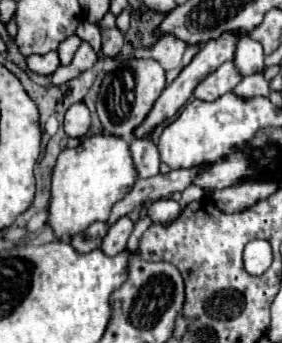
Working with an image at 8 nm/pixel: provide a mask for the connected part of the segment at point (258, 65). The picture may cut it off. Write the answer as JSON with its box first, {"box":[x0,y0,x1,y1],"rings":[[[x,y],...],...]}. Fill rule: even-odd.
{"box":[233,36,265,76],"rings":[[[241,36],[239,42],[237,42],[235,60],[233,60],[237,70],[241,70],[243,76],[261,72],[263,70],[263,60],[265,60],[263,46],[259,42],[251,40],[249,36]]]}

